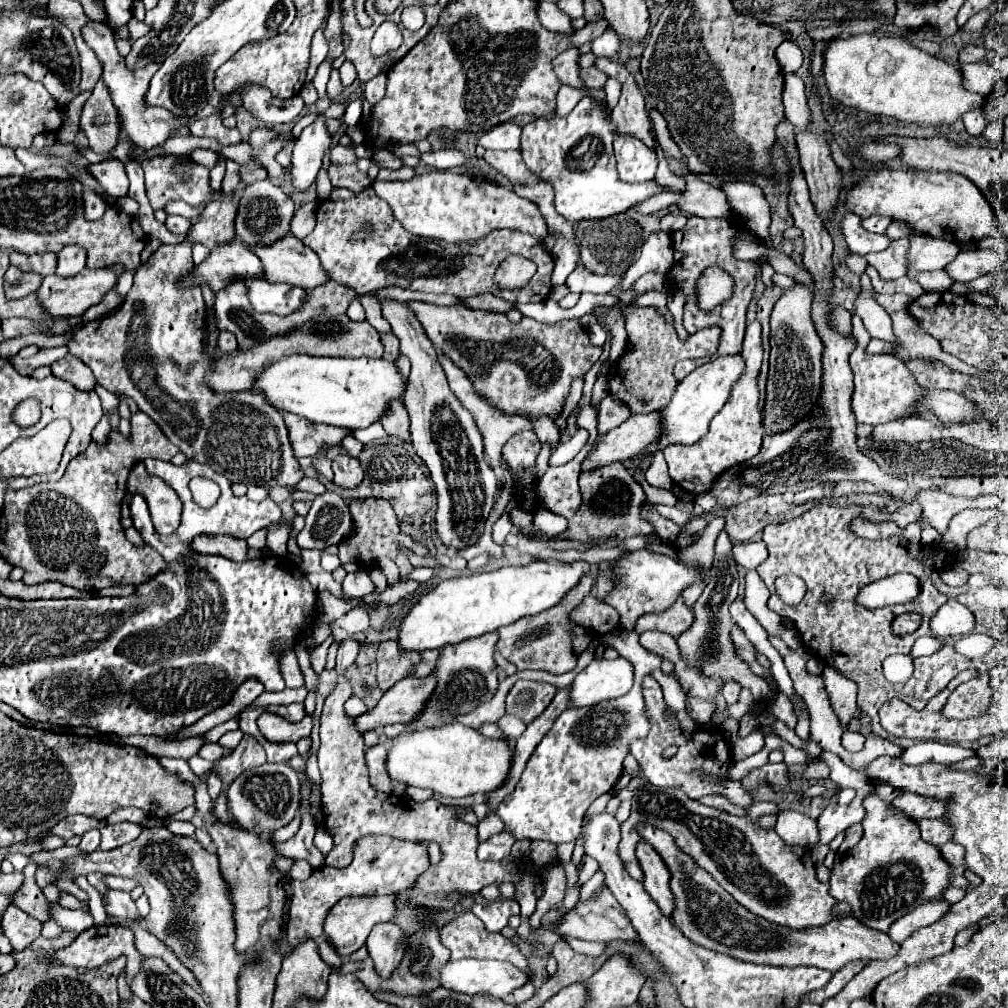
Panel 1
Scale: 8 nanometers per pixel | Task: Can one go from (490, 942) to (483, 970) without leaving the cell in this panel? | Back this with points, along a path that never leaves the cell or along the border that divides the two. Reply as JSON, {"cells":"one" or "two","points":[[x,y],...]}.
{"cells":"two","points":[[450,960],[458,961],[473,958],[506,961],[513,964],[513,967],[529,974]]}

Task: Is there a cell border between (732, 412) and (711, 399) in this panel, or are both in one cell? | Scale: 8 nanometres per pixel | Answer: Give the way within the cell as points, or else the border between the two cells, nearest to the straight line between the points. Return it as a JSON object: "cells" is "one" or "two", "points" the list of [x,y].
{"cells":"two","points":[[709,430],[713,417],[716,417],[716,414],[721,412],[724,404],[729,400],[731,389],[736,382]]}

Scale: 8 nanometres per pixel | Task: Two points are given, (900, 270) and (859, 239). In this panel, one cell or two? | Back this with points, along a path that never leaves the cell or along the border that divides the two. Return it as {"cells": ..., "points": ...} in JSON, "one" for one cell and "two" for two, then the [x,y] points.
{"cells":"two","points":[[866,256],[869,253],[884,251],[887,247],[889,247],[890,240]]}

